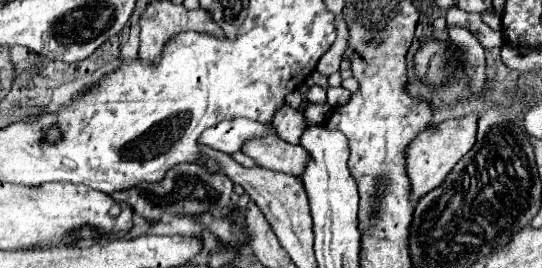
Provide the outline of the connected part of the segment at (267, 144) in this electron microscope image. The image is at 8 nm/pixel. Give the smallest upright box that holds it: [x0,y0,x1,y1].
[242,136,308,176]

